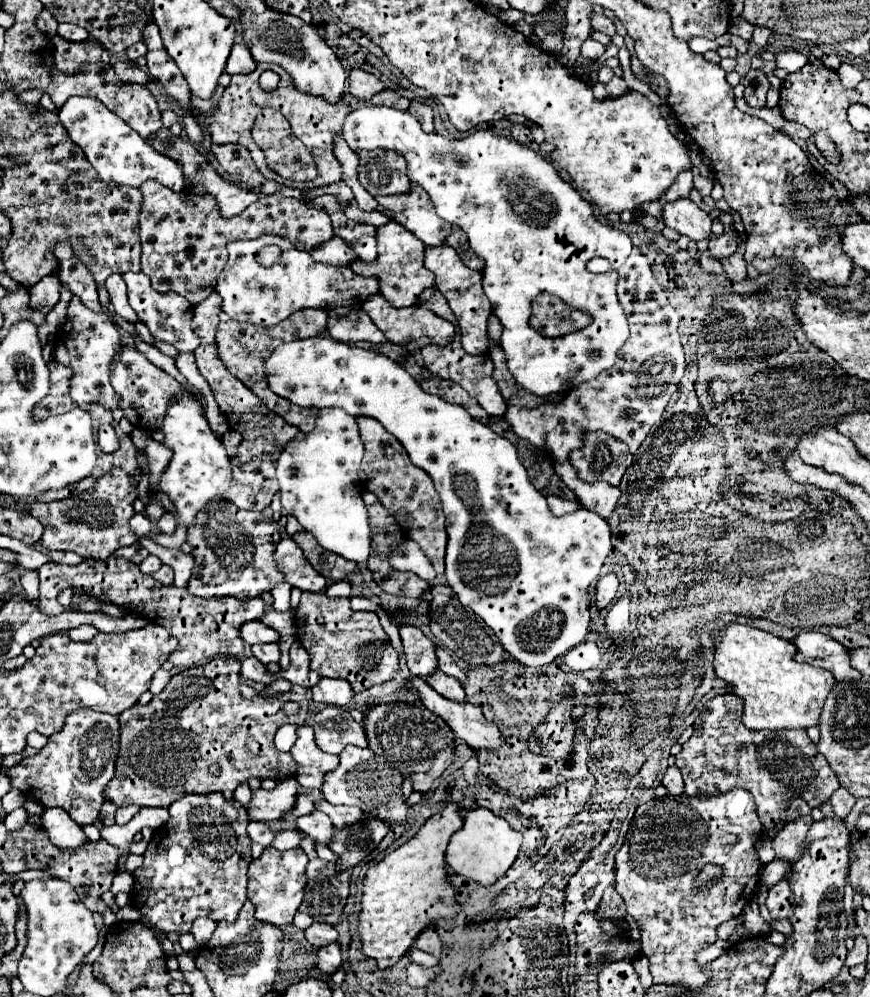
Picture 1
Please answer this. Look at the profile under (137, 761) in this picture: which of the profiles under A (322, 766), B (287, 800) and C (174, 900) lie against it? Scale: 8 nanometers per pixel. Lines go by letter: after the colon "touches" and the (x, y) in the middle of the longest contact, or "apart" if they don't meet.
A: touches (294, 762)
B: touches (286, 778)
C: touches (202, 793)

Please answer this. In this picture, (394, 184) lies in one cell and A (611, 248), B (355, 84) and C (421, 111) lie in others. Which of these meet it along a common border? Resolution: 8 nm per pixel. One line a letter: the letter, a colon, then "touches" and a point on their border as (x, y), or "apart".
A: touches (404, 160)
B: apart
C: apart

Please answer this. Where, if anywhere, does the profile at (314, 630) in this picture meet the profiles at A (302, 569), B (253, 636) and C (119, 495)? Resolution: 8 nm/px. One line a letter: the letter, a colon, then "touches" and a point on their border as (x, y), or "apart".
A: touches (313, 592)
B: apart
C: apart

